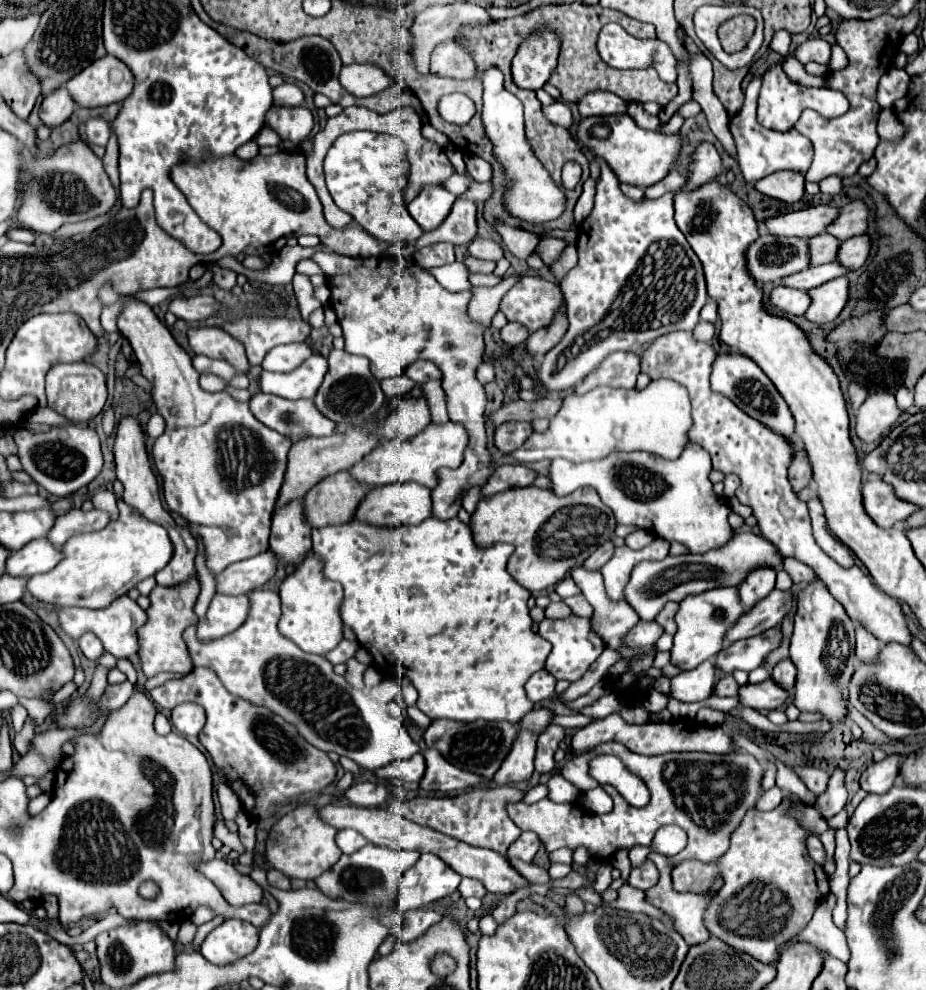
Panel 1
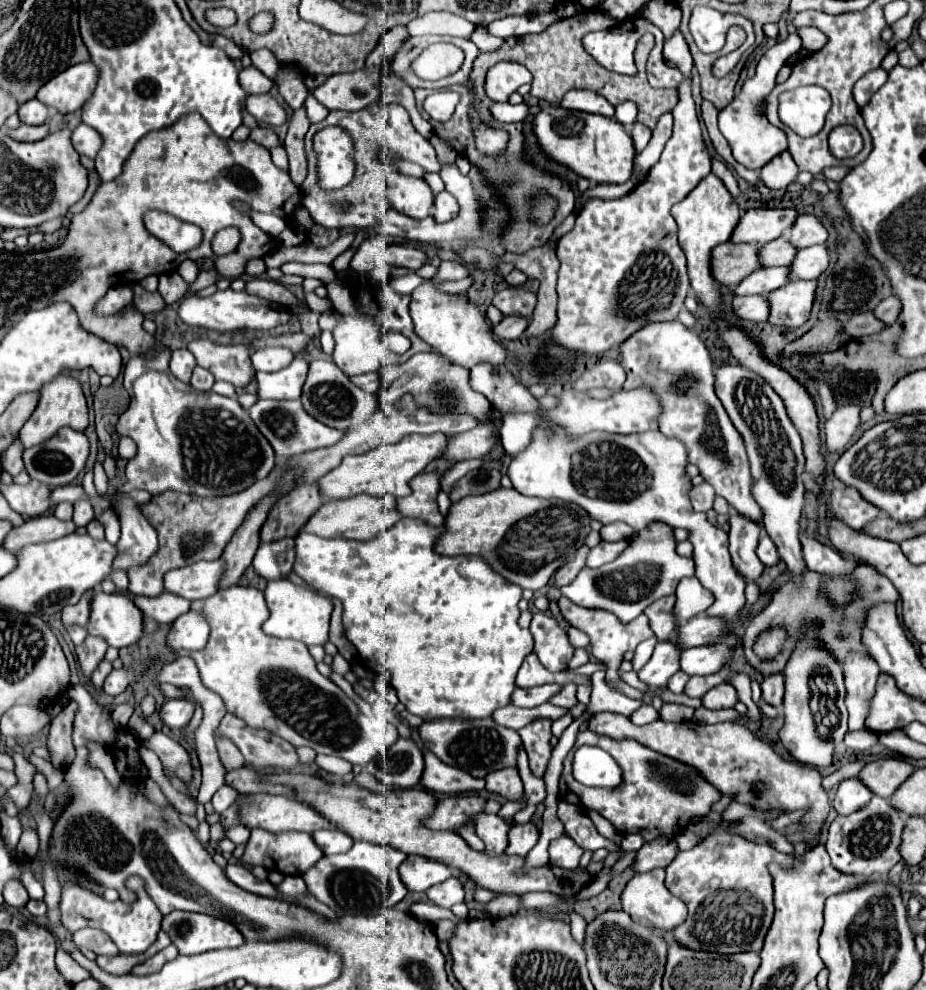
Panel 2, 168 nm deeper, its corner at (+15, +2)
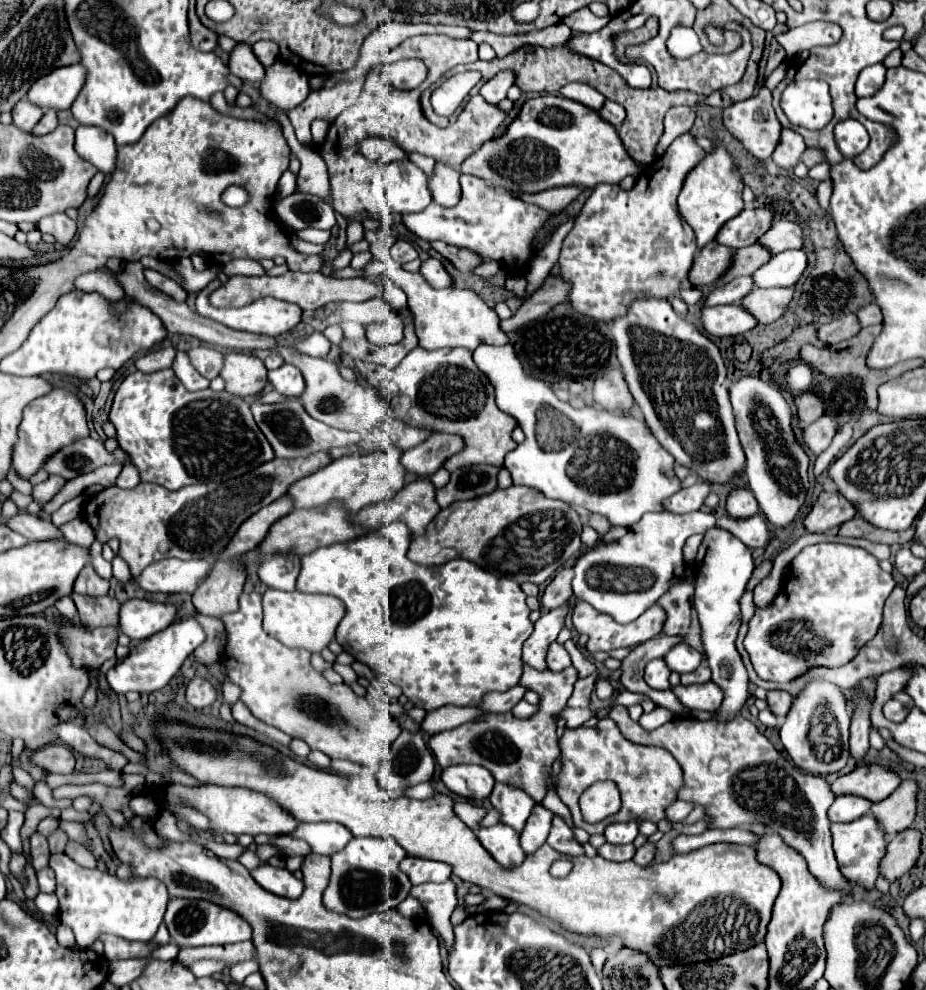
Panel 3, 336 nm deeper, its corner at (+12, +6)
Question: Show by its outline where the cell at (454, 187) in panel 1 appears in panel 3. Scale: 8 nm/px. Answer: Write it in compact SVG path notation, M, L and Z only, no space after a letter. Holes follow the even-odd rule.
M366 138L360 144L360 152L376 164L388 164L392 160L408 158L408 154L398 144L386 140L386 138Z

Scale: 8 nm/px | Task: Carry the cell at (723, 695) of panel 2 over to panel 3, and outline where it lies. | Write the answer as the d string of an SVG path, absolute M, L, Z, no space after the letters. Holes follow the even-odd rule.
M712 682L690 684L690 686L682 686L680 684L672 692L680 700L680 704L686 706L688 710L714 712L718 708L720 700L724 698L724 692L720 692L720 688L716 688Z

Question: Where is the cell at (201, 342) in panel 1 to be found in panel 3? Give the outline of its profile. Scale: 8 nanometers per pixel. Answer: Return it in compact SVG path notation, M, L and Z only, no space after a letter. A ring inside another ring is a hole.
M228 352L220 376L226 382L226 390L240 398L258 396L268 382L264 362L246 352Z

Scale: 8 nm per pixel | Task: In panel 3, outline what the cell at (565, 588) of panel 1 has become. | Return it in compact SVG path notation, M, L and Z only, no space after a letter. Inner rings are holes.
M701 511L688 512L684 516L680 514L670 514L670 512L648 512L636 522L634 526L628 528L628 534L622 536L620 540L612 544L600 544L584 552L576 566L574 566L574 580L572 580L572 590L580 600L590 602L598 612L610 614L616 622L628 624L642 616L656 600L676 582L682 580L686 564L683 558L683 546L686 538L694 534L704 534L706 530L716 524L716 517L711 513Z

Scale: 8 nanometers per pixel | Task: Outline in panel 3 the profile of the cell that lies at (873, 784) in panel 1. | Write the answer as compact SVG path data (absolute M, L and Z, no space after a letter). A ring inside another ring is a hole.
M838 796L828 810L828 818L830 822L838 822L838 824L854 822L866 816L866 812L870 812L870 806L872 802L858 796Z

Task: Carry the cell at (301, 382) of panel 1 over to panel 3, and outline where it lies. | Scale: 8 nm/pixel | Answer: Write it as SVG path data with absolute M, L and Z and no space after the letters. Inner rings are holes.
M284 364L280 368L267 372L267 380L272 382L274 390L284 396L300 396L304 392L304 378L300 370L292 364Z

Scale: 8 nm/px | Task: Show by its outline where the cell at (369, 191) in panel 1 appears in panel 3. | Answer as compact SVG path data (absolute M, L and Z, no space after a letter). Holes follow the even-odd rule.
M462 176L462 200L454 208L430 204L422 212L404 214L402 222L422 240L442 240L456 248L476 252L480 258L498 262L510 274L524 274L536 254L534 238L552 218L550 212L536 204L528 204L508 192L498 192L476 176Z

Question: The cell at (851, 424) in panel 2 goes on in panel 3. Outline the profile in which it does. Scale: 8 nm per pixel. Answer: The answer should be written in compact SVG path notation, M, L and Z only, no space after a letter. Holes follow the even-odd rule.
M822 416L802 430L802 442L810 452L820 454L822 450L828 448L836 432L838 432L836 422L830 416Z

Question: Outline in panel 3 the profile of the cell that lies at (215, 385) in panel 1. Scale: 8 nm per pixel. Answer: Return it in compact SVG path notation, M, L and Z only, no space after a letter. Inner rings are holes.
M206 346L192 348L188 350L188 358L190 358L190 364L208 380L216 378L224 366L224 352L216 348L206 348Z

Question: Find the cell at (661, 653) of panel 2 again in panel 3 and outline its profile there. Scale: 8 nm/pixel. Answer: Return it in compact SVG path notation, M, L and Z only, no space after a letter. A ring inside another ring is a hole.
M652 660L646 664L646 672L644 672L644 680L650 688L654 690L668 690L670 688L670 682L668 682L668 676L670 676L670 670L668 666L664 664L664 660Z

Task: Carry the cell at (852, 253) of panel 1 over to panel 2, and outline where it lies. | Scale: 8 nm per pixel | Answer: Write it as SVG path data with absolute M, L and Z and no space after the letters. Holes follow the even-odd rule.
M825 244L801 248L797 260L793 262L791 280L813 280L819 278L829 266L829 250Z

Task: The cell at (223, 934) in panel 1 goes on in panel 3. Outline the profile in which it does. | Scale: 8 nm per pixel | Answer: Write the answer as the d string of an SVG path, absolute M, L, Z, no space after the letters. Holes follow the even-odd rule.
M170 898L164 924L170 932L172 942L178 946L208 946L208 944L234 944L252 938L252 928L234 910L222 908L208 900Z

